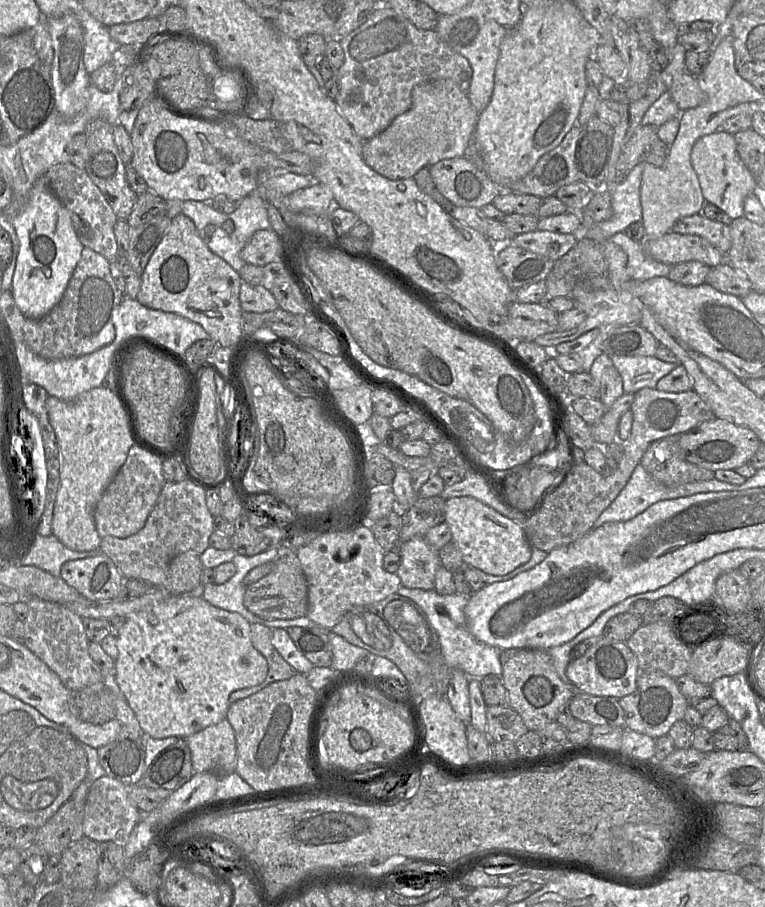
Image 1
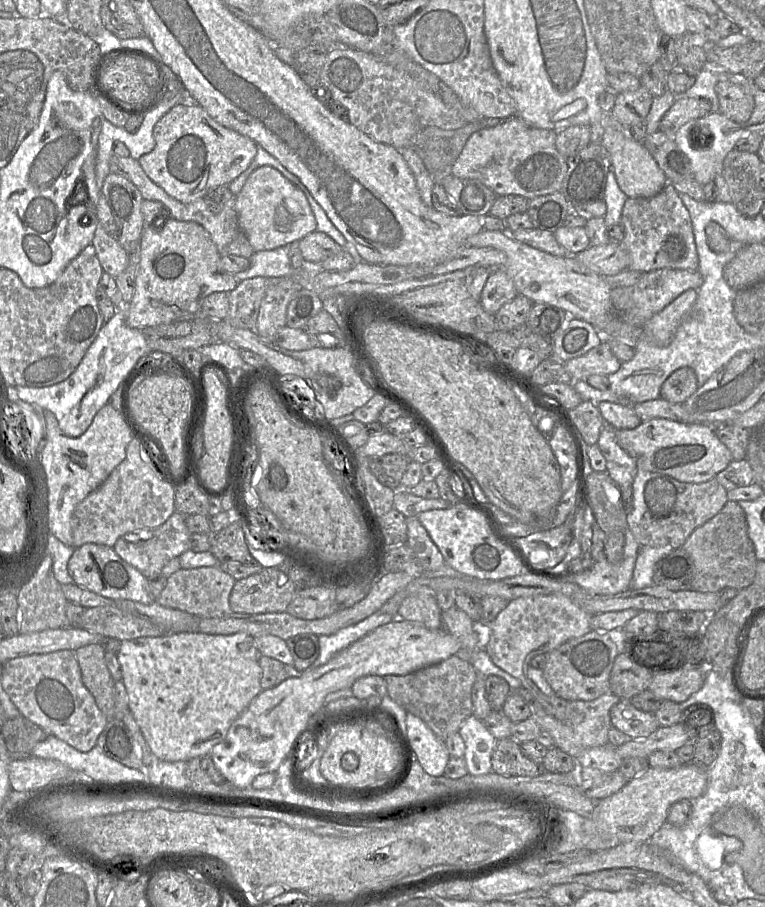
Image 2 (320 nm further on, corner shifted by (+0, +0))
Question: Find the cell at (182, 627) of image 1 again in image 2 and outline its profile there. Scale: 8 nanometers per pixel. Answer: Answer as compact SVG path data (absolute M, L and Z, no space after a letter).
M176 632L123 640L117 659L129 698L129 710L150 751L167 762L188 761L209 754L216 744L224 740L233 721L263 690L260 683L262 669L254 638L243 632L229 635Z

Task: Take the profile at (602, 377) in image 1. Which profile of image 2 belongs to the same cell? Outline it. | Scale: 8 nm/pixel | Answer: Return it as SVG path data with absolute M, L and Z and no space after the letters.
M604 423L597 442L606 459L606 472L619 487L631 487L638 471L638 460L617 442L616 429Z

